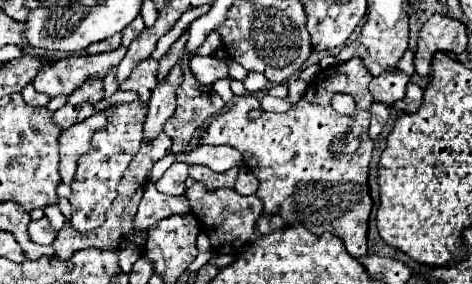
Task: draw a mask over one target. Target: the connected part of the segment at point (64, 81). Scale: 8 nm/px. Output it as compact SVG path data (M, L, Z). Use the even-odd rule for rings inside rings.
M120 46L114 52L104 52L104 54L96 54L96 56L84 54L84 56L70 56L64 60L56 60L52 66L42 70L34 78L32 86L38 92L44 92L52 98L58 94L70 96L88 78L100 76L100 74L108 72L110 68L118 66L118 62L124 58L124 54L126 54L126 48Z

